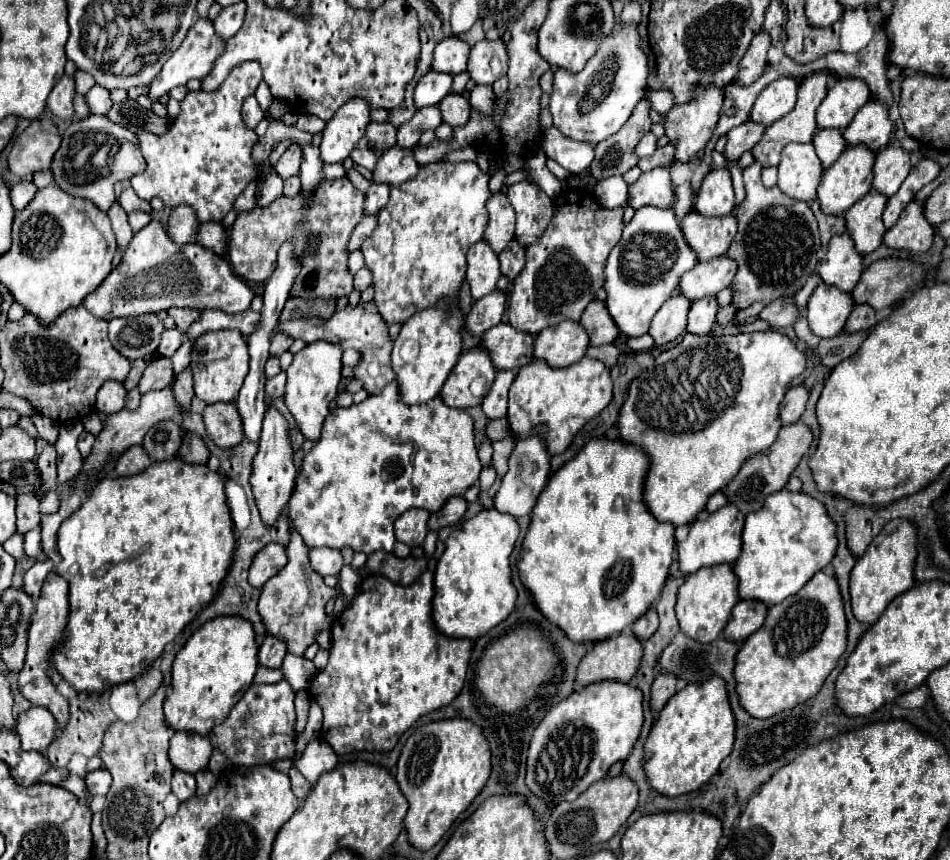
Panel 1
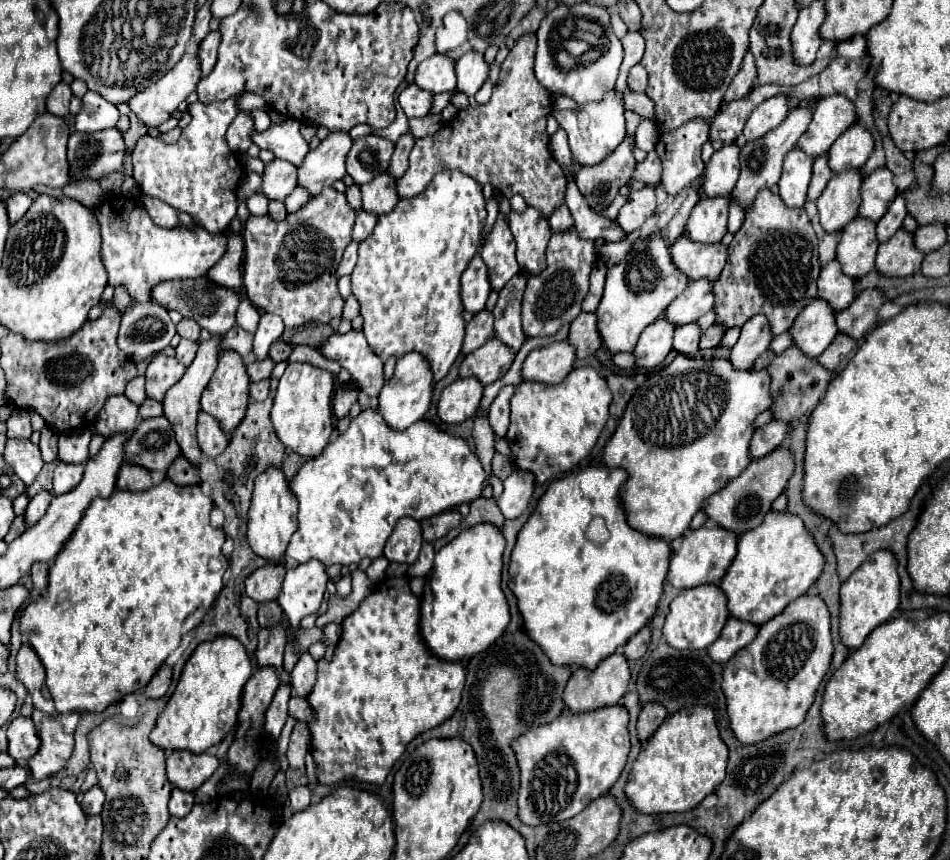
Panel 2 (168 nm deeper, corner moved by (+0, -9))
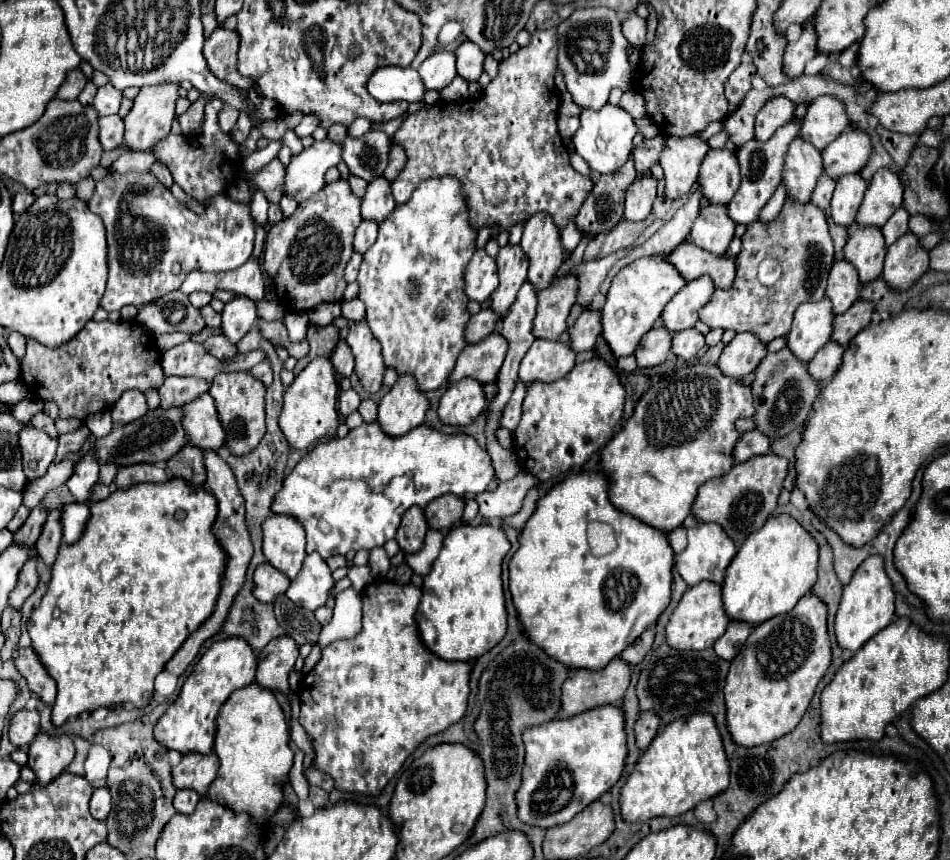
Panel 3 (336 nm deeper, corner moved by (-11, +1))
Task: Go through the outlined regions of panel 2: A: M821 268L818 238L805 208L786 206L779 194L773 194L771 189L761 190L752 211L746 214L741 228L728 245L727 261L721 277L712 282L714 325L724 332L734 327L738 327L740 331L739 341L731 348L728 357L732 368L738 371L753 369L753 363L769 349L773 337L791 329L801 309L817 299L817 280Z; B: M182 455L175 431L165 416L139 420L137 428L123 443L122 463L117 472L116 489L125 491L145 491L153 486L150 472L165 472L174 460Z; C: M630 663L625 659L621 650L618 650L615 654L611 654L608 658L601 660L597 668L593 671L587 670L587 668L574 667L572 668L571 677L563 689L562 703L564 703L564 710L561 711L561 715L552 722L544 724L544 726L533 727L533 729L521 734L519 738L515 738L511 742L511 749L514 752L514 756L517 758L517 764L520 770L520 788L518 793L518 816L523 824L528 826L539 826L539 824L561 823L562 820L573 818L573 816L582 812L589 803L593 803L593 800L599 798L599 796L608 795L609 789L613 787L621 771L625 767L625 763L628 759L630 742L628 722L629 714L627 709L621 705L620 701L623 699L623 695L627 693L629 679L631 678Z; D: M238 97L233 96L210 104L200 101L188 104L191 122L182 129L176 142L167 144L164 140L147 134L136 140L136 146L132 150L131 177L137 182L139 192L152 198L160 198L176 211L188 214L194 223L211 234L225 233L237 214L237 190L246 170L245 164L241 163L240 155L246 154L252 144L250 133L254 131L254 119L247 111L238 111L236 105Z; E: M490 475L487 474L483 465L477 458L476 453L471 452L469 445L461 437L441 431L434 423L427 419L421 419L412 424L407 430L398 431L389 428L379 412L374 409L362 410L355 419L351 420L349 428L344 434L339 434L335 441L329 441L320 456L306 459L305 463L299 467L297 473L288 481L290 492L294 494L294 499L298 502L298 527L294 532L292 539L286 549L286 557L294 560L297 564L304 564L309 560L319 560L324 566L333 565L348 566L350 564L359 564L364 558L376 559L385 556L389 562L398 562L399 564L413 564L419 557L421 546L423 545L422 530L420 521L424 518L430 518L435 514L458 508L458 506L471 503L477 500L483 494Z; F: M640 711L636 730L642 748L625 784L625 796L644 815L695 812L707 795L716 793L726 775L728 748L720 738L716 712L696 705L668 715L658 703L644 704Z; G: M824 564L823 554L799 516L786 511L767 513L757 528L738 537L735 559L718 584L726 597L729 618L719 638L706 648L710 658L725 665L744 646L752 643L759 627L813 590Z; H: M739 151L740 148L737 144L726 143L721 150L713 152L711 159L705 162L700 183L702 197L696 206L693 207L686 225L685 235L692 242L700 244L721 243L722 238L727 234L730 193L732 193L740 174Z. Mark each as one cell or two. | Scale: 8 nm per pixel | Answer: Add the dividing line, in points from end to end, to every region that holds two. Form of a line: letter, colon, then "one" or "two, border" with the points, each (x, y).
A: two, border (739, 329), (753, 315), (762, 314), (768, 323), (769, 332), (773, 336)
B: two, border (123, 462), (134, 463), (137, 466), (144, 467), (149, 472)
C: two, border (620, 704), (578, 713), (565, 708)
D: two, border (238, 111), (226, 128), (224, 139), (239, 155)
E: two, border (419, 521), (412, 517), (403, 516), (393, 526), (383, 546), (384, 555)
F: two, border (668, 715), (654, 731), (642, 747)
G: two, border (729, 617), (733, 616), (737, 619), (742, 619), (758, 627)
H: two, border (702, 195), (704, 194), (709, 197), (723, 196), (729, 199)

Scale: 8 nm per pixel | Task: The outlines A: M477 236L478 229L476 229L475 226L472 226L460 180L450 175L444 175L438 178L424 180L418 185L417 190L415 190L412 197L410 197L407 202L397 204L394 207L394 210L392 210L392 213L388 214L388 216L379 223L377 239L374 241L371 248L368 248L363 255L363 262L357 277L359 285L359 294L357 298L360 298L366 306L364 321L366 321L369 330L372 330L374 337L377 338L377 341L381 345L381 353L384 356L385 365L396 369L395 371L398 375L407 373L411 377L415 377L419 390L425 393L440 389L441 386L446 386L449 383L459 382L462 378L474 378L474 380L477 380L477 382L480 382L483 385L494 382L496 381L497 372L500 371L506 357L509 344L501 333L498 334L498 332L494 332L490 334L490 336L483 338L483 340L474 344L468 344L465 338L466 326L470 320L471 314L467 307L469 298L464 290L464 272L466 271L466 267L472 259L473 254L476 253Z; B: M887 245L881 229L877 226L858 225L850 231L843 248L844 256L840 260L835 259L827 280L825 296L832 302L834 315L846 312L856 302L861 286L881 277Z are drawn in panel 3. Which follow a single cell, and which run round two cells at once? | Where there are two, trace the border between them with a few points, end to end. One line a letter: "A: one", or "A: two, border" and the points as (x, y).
A: two, border (468, 344), (456, 359), (449, 373), (449, 382)
B: two, border (843, 256), (855, 268), (862, 285)

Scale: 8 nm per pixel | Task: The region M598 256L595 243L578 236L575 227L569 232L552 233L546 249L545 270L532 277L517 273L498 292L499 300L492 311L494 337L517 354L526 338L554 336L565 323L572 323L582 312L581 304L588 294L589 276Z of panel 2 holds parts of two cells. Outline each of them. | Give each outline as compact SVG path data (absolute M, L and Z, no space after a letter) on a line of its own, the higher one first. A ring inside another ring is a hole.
M575 227L569 232L552 233L546 249L545 270L527 277L522 299L522 329L527 339L554 336L561 326L572 323L582 312L581 304L588 294L589 276L598 256L595 243L578 236Z
M517 273L499 293L499 300L492 311L494 337L501 340L514 354L521 350L526 341L522 329L522 299L526 290L527 277Z

